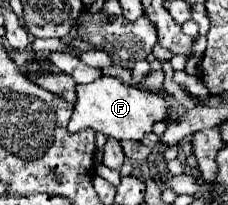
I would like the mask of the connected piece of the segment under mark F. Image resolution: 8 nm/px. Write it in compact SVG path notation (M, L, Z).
M102 76L92 84L76 86L76 104L74 104L72 118L68 122L68 132L74 134L80 130L92 128L116 140L124 140L124 138L142 140L142 136L152 130L154 122L166 120L166 108L168 108L168 102L162 94L126 86L114 76Z

